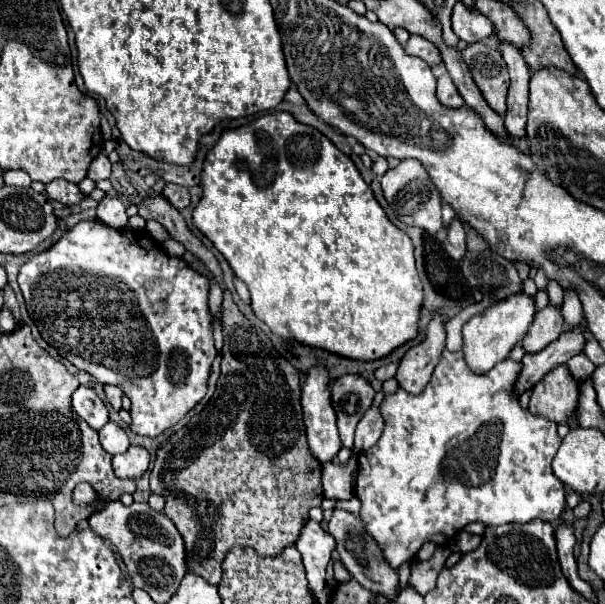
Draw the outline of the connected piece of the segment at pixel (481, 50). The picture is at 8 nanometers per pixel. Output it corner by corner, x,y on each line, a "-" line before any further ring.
471,44
463,50
463,58
479,86
487,104
503,116
507,112
507,90
509,90
509,74
507,66
501,58
501,52
491,44

